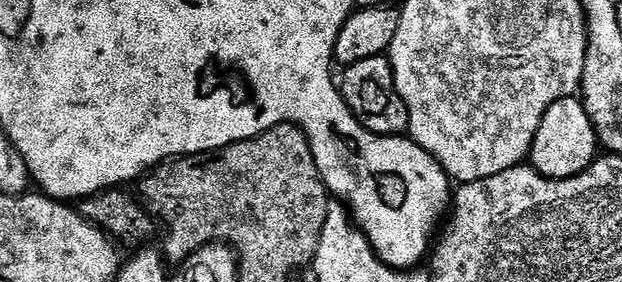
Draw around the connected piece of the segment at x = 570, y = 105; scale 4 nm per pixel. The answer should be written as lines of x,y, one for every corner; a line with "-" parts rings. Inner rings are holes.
579,97
563,98
546,112
538,132
534,136
530,165
547,178
569,178
581,174
598,157
598,141
594,128
584,111

